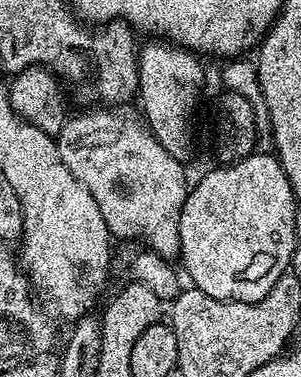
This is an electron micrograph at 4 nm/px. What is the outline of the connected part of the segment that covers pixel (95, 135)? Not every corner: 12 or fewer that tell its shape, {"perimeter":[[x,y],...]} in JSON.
{"perimeter":[[137,115],[56,137],[111,236],[173,260],[188,182]]}

